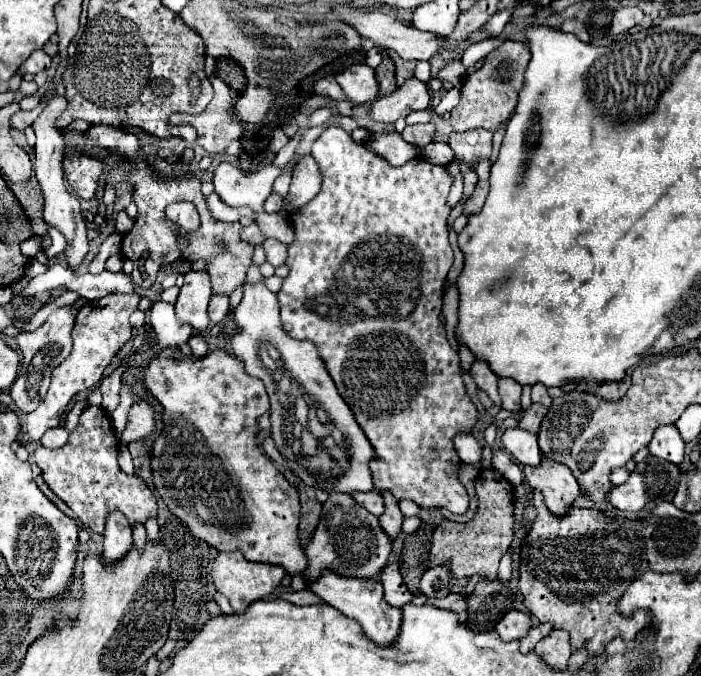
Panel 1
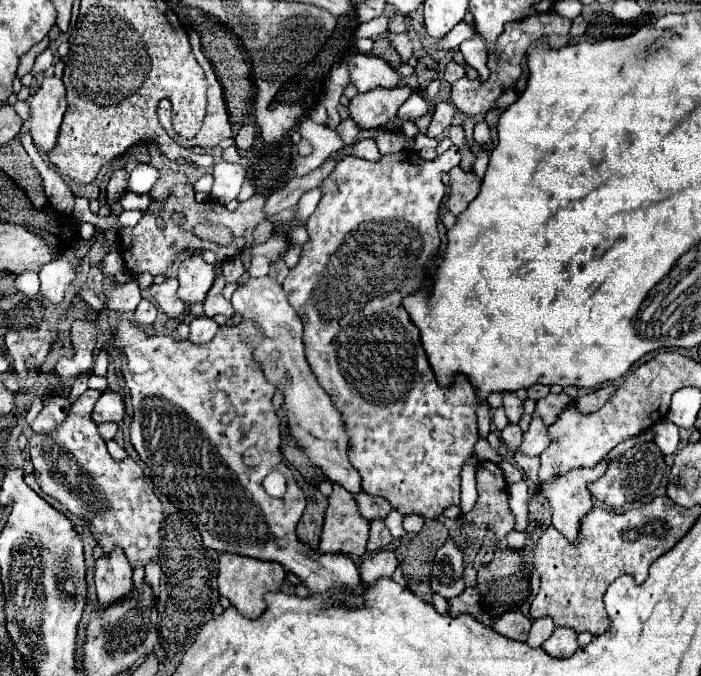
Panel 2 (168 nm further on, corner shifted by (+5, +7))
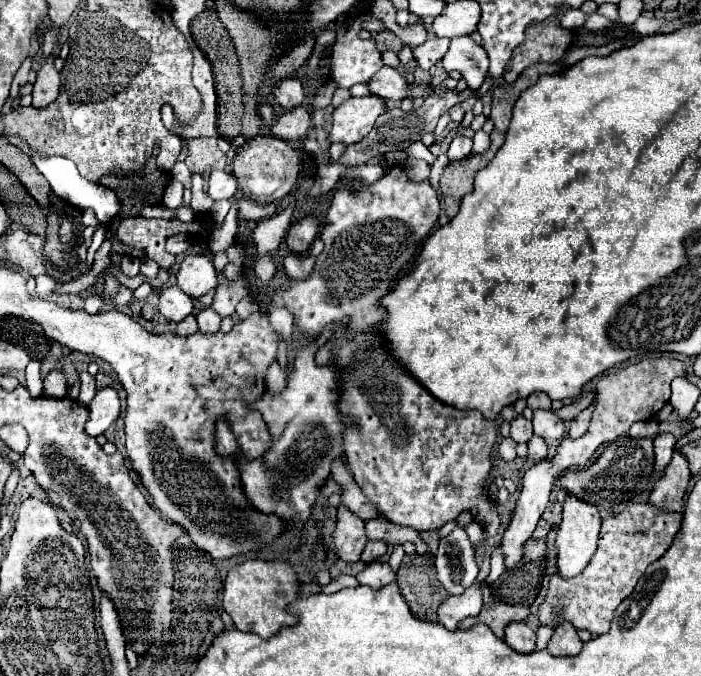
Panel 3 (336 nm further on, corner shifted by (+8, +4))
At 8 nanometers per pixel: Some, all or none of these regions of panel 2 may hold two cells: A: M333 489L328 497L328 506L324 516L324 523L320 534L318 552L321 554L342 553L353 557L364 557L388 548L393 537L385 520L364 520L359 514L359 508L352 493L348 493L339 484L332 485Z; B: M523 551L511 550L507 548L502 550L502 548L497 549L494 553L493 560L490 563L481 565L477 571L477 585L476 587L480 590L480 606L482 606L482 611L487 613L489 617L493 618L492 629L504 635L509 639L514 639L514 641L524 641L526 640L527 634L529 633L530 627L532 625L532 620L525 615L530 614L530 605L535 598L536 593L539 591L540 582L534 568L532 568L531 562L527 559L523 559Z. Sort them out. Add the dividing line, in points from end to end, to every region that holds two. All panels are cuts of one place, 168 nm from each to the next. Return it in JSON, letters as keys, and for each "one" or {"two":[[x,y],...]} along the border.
{"A":{"two":[[370,521],[368,540],[366,542],[367,553]]},"B":{"two":[[524,615],[518,610],[511,610],[503,612],[493,620]]}}

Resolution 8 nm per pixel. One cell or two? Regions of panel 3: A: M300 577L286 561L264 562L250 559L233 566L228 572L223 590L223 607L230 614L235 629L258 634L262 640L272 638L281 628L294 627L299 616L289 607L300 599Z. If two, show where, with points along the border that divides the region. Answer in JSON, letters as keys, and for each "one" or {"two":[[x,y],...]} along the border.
{"A":"one"}

